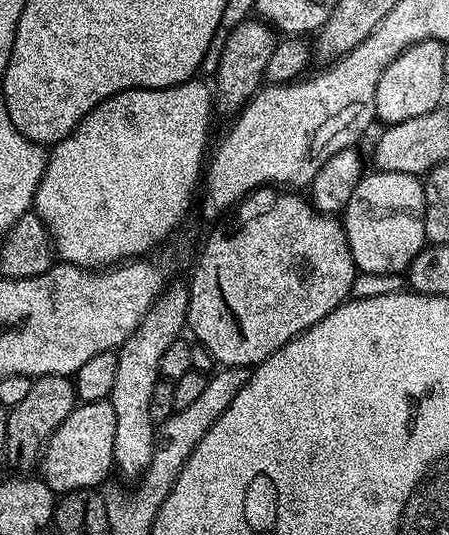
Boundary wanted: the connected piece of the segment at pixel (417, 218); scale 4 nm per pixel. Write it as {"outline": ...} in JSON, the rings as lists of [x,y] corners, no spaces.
{"outline":[[[375,170],[364,173],[349,196],[341,221],[356,271],[365,274],[402,275],[428,245],[425,232],[425,192],[414,174]]]}

